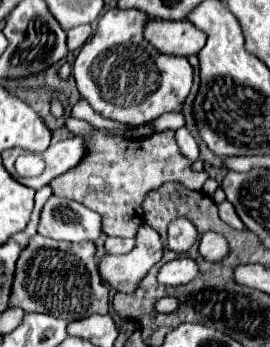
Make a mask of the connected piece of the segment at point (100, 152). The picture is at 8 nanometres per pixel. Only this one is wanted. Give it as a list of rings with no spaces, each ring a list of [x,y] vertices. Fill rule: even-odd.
[[[161,131],[149,139],[123,139],[109,133],[93,133],[87,139],[91,145],[91,153],[87,153],[87,161],[51,181],[53,194],[67,199],[77,199],[85,203],[89,209],[97,209],[102,217],[103,233],[111,237],[134,238],[137,230],[143,225],[143,199],[149,191],[159,189],[167,181],[183,183],[187,189],[201,191],[203,183],[209,179],[205,171],[197,173],[191,169],[193,161],[181,155],[175,131]],[[89,177],[103,177],[107,181],[107,189],[95,191],[89,183]]]

